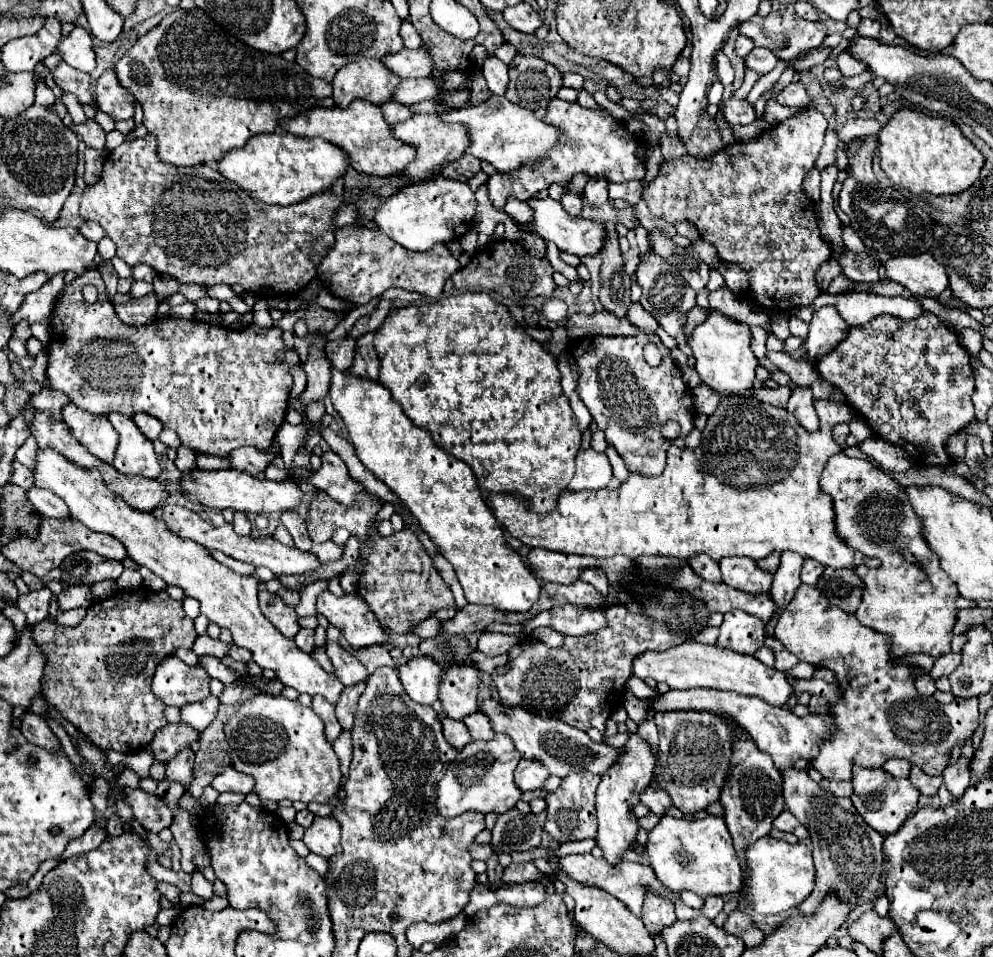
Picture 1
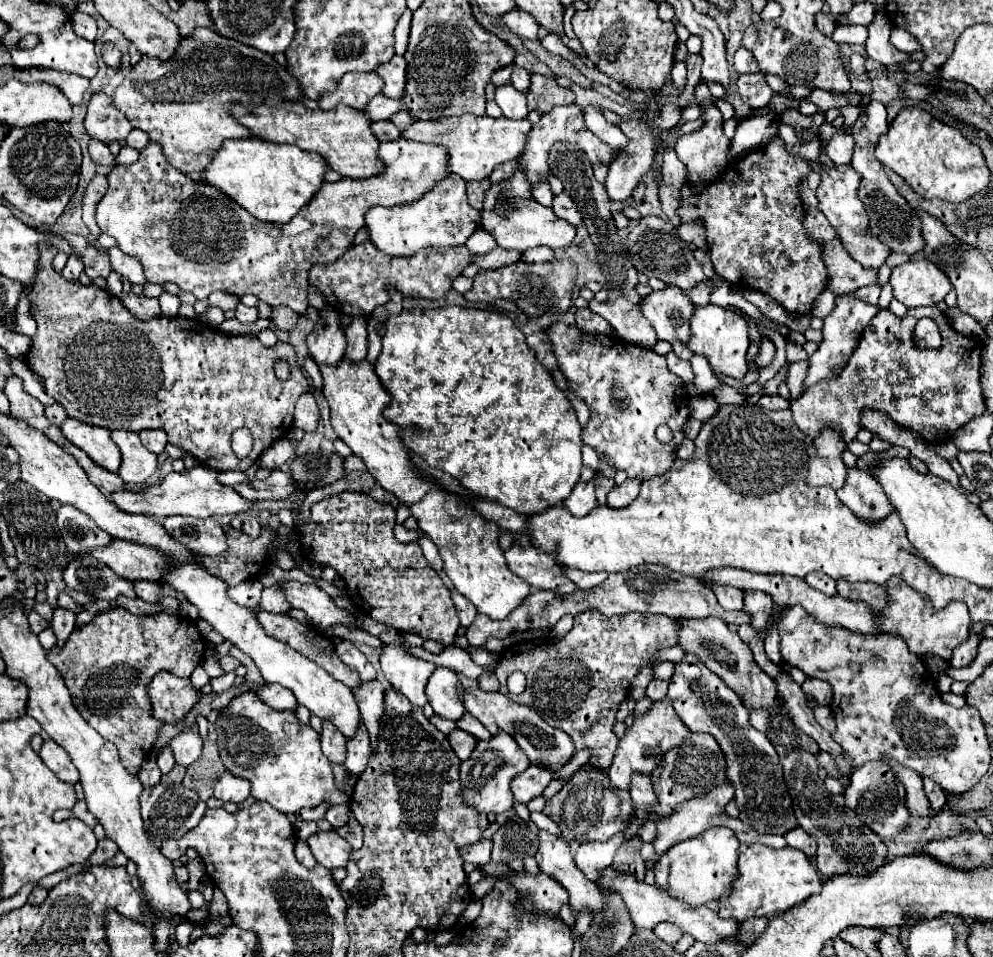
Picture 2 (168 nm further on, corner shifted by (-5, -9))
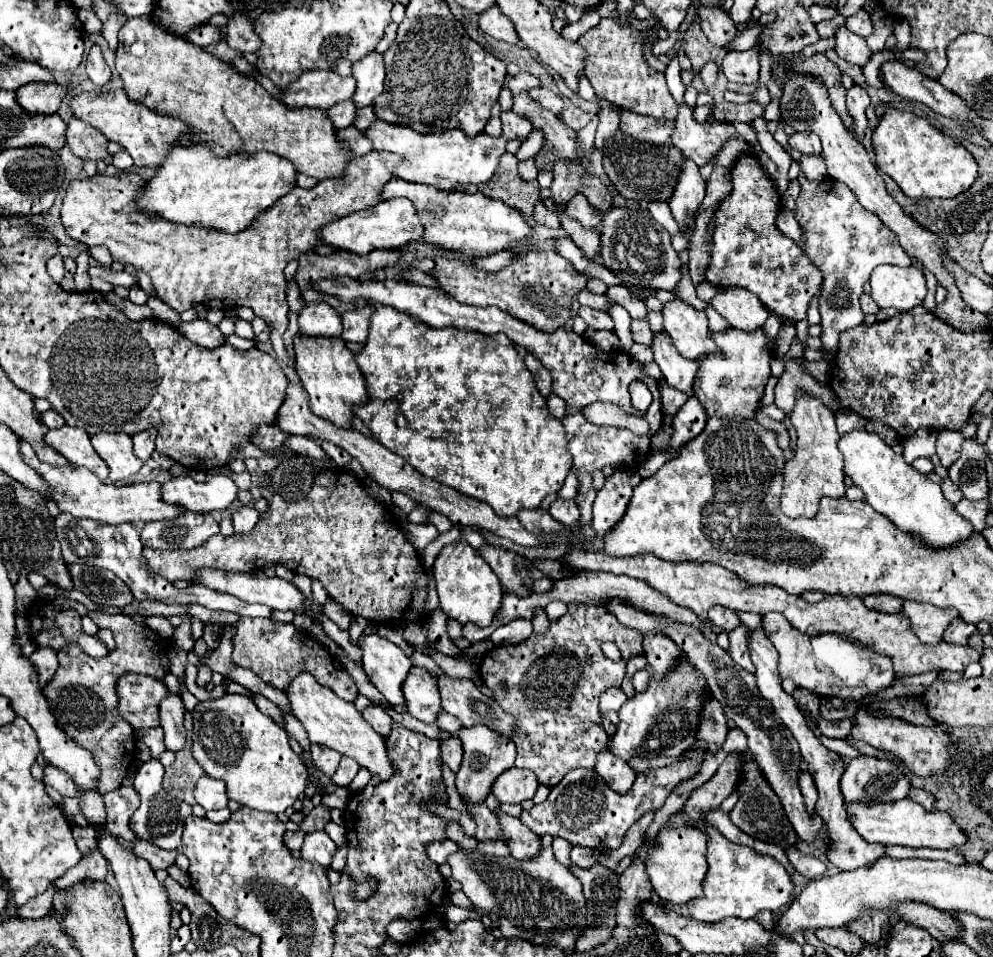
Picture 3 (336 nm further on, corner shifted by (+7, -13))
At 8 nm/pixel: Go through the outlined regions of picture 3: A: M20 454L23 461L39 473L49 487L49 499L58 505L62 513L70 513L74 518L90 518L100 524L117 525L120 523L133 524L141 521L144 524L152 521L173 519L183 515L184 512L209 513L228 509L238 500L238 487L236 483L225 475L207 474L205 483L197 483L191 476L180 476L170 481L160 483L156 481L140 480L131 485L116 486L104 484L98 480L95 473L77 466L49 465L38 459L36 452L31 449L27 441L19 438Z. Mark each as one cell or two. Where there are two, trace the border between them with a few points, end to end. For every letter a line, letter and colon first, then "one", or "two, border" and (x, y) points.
A: two, border (161, 485), (160, 496), (169, 503), (180, 505), (185, 511)

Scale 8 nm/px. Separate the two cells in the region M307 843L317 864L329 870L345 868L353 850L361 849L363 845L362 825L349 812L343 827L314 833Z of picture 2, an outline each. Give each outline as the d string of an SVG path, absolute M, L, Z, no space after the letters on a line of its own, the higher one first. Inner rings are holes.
M349 812L348 821L343 827L337 827L336 833L346 839L353 850L361 849L363 845L363 829L358 820Z
M334 828L312 834L307 840L317 864L326 869L345 868L353 848Z

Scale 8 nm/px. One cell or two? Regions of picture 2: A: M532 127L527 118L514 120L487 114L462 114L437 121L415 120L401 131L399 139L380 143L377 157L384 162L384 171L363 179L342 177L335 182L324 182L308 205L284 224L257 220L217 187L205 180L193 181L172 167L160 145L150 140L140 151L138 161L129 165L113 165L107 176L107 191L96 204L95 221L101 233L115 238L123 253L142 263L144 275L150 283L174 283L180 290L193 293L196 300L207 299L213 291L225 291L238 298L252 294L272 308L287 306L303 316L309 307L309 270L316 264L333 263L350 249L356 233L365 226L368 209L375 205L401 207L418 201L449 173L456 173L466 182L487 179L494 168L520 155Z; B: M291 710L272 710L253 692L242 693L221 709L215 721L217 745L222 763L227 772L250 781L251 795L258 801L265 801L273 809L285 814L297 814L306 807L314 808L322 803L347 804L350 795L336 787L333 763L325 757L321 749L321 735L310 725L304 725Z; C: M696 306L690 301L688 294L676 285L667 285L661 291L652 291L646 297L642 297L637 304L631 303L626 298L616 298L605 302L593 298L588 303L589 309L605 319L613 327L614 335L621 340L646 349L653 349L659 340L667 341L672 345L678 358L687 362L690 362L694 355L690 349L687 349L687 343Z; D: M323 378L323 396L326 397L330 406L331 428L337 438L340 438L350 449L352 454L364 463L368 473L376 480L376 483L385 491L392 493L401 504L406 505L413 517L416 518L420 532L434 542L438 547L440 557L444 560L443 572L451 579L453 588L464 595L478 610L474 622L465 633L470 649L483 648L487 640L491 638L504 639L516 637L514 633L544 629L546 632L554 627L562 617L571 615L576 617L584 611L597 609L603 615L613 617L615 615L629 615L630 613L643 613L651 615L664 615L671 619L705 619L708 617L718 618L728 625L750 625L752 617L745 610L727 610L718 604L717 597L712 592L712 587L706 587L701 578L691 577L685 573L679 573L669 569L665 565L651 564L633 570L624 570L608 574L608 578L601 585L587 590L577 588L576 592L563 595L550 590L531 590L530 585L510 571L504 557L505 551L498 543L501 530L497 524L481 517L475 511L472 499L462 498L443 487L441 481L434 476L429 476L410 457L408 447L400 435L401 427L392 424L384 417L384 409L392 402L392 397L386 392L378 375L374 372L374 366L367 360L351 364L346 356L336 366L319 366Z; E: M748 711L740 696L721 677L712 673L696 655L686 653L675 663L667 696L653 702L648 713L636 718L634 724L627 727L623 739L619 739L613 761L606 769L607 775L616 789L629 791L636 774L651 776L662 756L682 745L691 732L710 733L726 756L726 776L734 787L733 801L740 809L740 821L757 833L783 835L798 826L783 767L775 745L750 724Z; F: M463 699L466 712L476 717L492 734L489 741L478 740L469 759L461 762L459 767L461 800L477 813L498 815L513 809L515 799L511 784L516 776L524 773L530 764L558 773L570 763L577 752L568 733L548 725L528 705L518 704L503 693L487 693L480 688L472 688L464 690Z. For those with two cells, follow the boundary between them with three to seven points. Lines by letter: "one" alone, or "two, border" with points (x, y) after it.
A: two, border (401, 136), (411, 140), (441, 144), (447, 150), (447, 167), (451, 172)
B: one
C: two, border (637, 303), (639, 311), (653, 329), (658, 340)
D: two, border (531, 590), (528, 596), (502, 619), (492, 619), (483, 613), (478, 614)
E: two, border (668, 696), (675, 713), (691, 731)
F: two, border (492, 736), (500, 731), (507, 732), (515, 740), (530, 763)

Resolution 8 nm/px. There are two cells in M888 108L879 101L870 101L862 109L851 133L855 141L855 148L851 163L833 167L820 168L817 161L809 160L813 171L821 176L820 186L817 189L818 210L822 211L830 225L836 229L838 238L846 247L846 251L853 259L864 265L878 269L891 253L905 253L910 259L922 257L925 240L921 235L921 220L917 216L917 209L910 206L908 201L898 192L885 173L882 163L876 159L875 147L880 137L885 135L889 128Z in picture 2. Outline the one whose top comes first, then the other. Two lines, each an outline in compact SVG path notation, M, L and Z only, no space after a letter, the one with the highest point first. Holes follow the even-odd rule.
M874 100L862 109L851 133L855 141L855 148L849 164L861 176L857 194L860 201L863 201L869 218L867 232L879 238L884 245L889 246L891 253L905 253L910 259L916 259L916 257L922 257L925 248L925 240L921 235L921 220L917 216L917 209L910 206L909 202L888 180L882 163L875 156L877 142L889 128L888 111L883 103Z
M809 160L813 171L821 176L820 186L817 189L818 210L822 211L830 225L836 229L838 238L846 247L846 251L852 255L853 259L864 265L878 269L891 254L889 246L880 242L873 234L867 232L869 218L866 214L863 201L860 201L857 189L860 186L861 176L855 169L847 165L837 165L833 167L820 168L817 161Z

